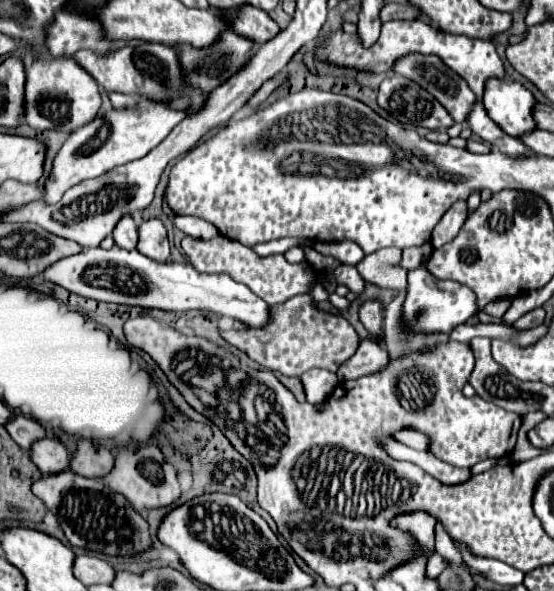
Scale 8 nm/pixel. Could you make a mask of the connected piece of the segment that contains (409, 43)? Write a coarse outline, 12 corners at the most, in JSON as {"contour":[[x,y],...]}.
{"contour":[[423,19],[387,21],[365,49],[331,33],[319,59],[389,71],[411,53],[435,53],[477,99],[505,77],[491,41],[431,29]]}

